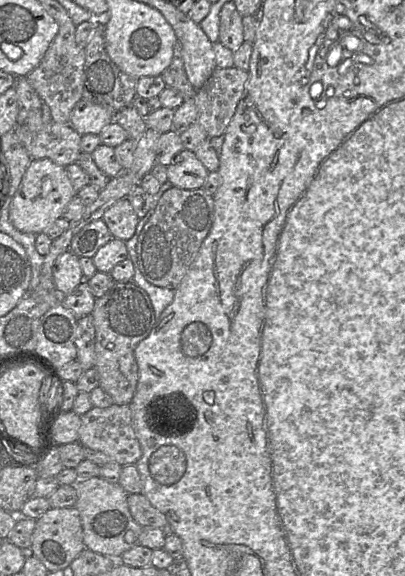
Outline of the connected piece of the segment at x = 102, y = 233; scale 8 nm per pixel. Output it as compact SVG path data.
M97 219L85 225L72 238L69 251L78 257L92 258L111 238L112 235L103 219Z

